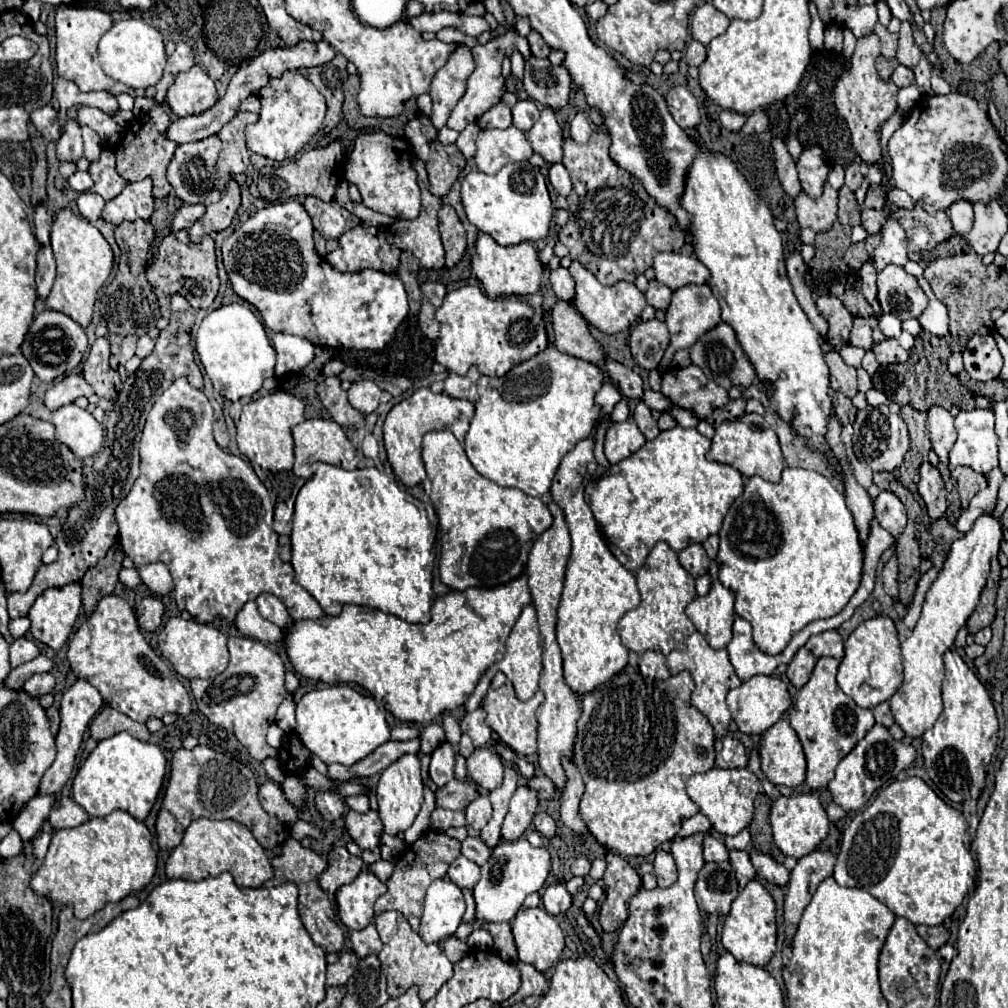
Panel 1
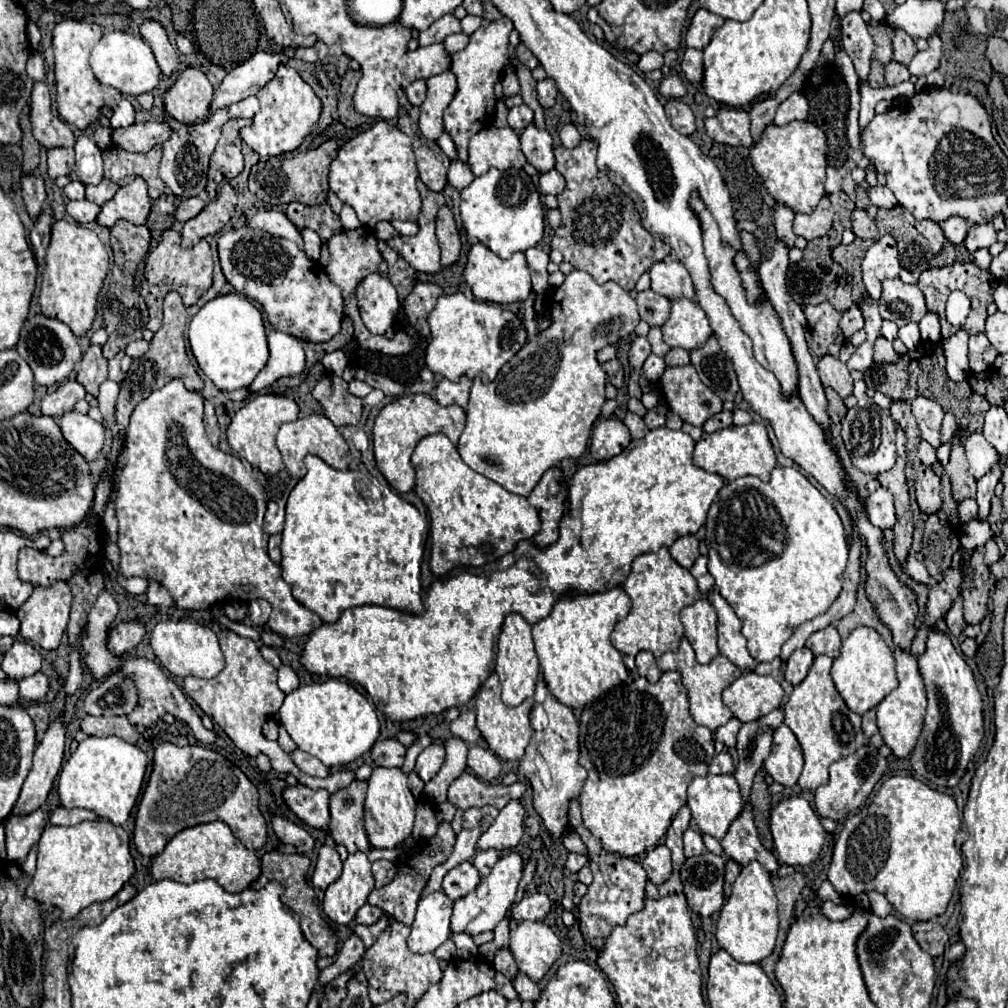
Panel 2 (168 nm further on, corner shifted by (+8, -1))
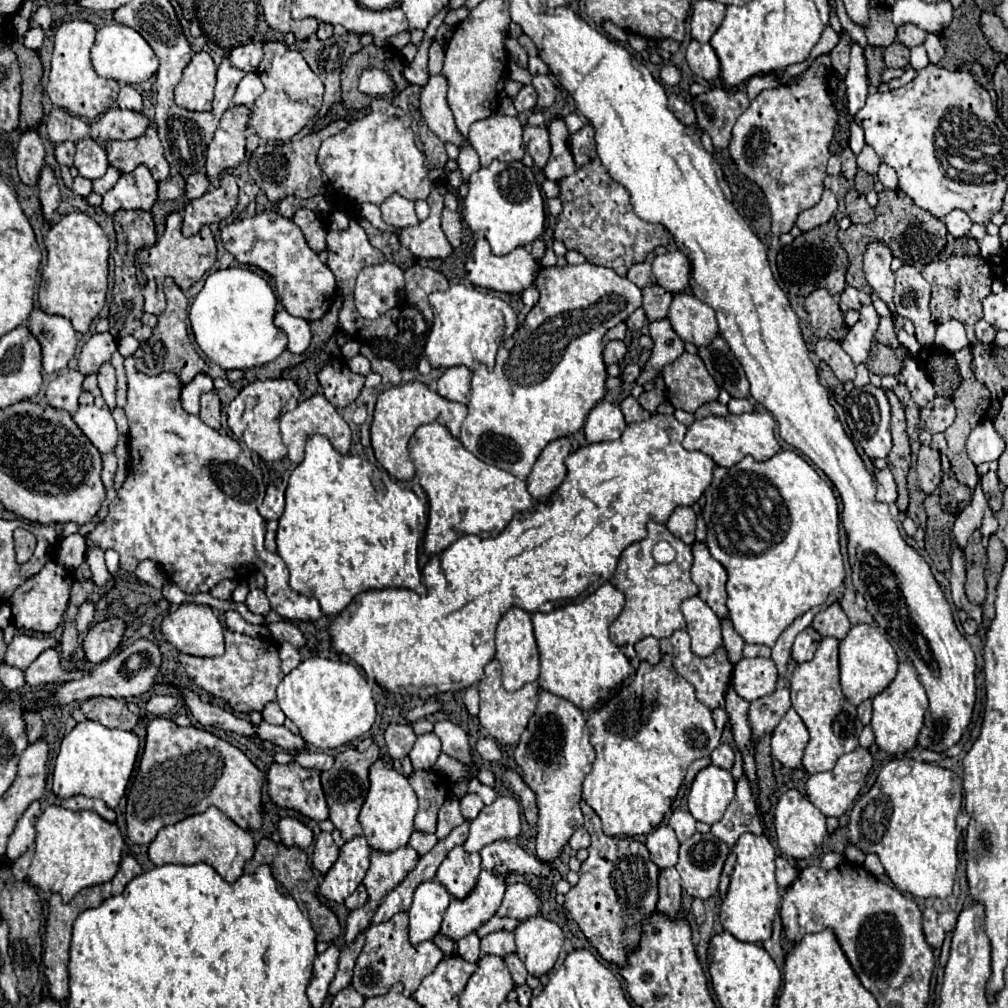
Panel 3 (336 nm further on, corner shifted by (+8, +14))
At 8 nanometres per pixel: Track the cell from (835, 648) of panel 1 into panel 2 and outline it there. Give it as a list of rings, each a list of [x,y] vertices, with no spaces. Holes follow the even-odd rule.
[[[828,625],[826,629],[814,631],[808,639],[806,639],[806,647],[814,653],[814,655],[828,655],[832,659],[836,659],[840,655],[840,635],[834,629],[834,625]]]

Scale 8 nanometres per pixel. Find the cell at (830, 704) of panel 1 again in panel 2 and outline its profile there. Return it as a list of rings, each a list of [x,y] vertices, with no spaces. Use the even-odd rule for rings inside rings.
[[[818,655],[806,679],[794,687],[788,703],[782,707],[784,723],[792,729],[804,753],[804,769],[798,785],[808,791],[814,791],[820,785],[824,785],[828,781],[828,767],[840,757],[854,753],[866,741],[860,727],[862,717],[846,707],[844,699],[840,697],[840,693],[832,683],[830,667],[832,667],[832,659],[826,655]]]

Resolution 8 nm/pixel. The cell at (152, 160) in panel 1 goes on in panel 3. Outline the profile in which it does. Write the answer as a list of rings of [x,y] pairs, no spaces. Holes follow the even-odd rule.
[[[148,128],[140,138],[120,142],[110,140],[106,144],[110,164],[120,172],[132,172],[138,164],[146,164],[154,176],[154,180],[166,180],[170,166],[164,158],[164,148],[158,140],[156,128]]]

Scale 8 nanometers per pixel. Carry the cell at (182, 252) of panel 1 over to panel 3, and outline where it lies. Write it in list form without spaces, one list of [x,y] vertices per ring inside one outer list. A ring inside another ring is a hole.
[[[170,214],[166,220],[166,232],[164,236],[150,248],[142,248],[138,252],[138,260],[140,260],[140,268],[148,278],[148,284],[144,288],[144,310],[150,314],[162,314],[164,310],[164,292],[162,292],[162,282],[164,278],[174,278],[174,282],[182,288],[188,290],[192,284],[196,284],[216,262],[216,242],[214,236],[210,232],[208,226],[204,226],[200,230],[200,234],[186,238],[180,232],[182,228],[182,216],[180,214]]]

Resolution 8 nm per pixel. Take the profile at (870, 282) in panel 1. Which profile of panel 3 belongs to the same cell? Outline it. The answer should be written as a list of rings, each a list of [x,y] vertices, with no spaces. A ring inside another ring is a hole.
[[[864,306],[860,310],[860,320],[850,328],[848,336],[842,340],[842,348],[850,354],[854,364],[862,364],[868,358],[870,352],[870,344],[874,340],[874,332],[878,328],[878,312],[874,310],[874,306]]]

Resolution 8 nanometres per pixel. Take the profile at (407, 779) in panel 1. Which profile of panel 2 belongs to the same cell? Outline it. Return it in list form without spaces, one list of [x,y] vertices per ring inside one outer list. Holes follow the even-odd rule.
[[[374,767],[372,777],[368,779],[366,803],[364,803],[364,827],[372,847],[376,849],[394,849],[400,845],[410,833],[414,823],[416,799],[408,789],[408,777],[400,767]]]

